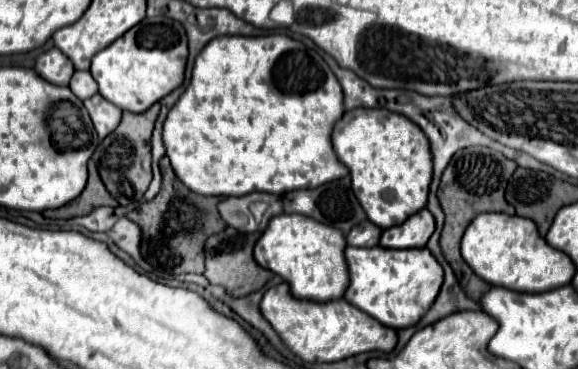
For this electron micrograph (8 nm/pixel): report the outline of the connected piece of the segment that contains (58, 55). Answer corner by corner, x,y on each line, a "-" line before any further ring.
53,47
37,57
35,71
49,83
67,85
73,75
73,63
57,47

